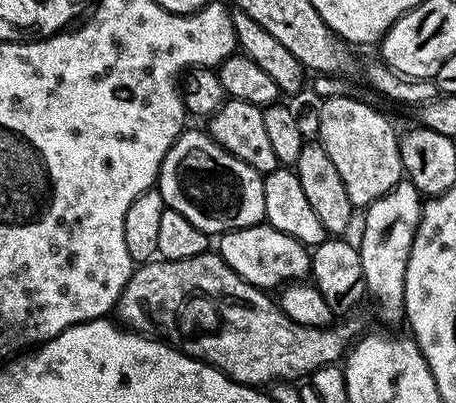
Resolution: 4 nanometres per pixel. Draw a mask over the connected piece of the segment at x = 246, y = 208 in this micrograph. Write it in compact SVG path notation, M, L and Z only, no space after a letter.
M182 129L181 135L173 141L167 156L163 156L161 170L157 173L155 186L160 190L166 207L187 216L187 220L191 220L195 228L199 228L204 234L210 236L220 236L232 230L262 225L265 217L265 205L263 204L265 179L261 171L251 168L251 164L227 152L209 135L208 129L189 129Z

